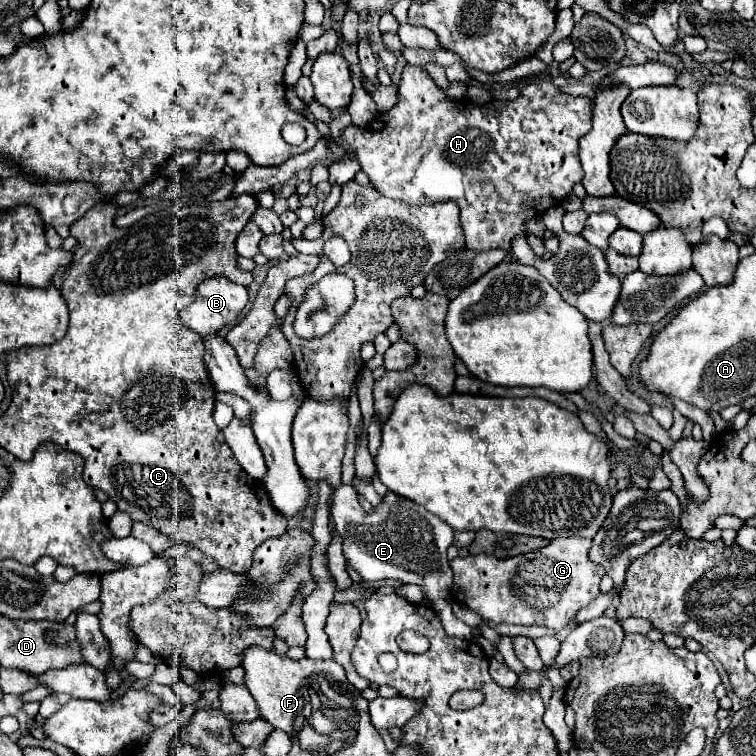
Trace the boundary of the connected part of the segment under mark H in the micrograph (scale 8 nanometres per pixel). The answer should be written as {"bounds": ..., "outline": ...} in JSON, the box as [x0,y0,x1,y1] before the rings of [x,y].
{"bounds":[228,65,592,251],"outline":[[[406,65],[402,81],[398,85],[398,103],[378,115],[366,127],[346,127],[342,131],[342,141],[336,145],[332,141],[320,139],[310,151],[296,155],[276,167],[260,167],[250,163],[248,169],[236,181],[228,199],[234,195],[270,189],[274,185],[286,183],[300,169],[314,167],[318,163],[332,163],[344,153],[354,151],[362,165],[362,171],[370,177],[370,183],[392,199],[400,199],[408,205],[426,205],[440,201],[456,201],[460,205],[460,223],[464,229],[466,249],[488,251],[506,249],[510,251],[512,241],[518,235],[526,235],[524,223],[546,209],[560,205],[576,183],[582,181],[584,171],[578,159],[578,141],[592,127],[592,103],[588,97],[572,97],[562,93],[556,85],[548,81],[530,83],[522,89],[522,95],[514,101],[492,101],[478,105],[470,99],[454,101],[434,83],[424,67]]]}

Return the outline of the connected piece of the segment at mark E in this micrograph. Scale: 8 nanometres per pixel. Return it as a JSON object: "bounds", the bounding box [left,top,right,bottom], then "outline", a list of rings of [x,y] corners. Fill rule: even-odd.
{"bounds":[332,484,472,639],"outline":[[[342,484],[334,489],[332,515],[336,517],[336,531],[342,537],[342,553],[346,563],[366,581],[396,579],[400,583],[416,583],[424,589],[432,601],[446,633],[458,639],[470,639],[472,627],[454,617],[448,601],[452,585],[452,569],[448,565],[446,549],[454,541],[454,529],[440,517],[432,515],[424,507],[396,493],[386,493],[384,501],[371,513],[365,513],[358,494],[350,485]]]}

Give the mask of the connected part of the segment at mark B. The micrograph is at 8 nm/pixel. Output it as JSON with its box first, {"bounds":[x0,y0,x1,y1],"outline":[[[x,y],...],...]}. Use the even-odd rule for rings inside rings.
{"bounds":[182,275,248,335],"outline":[[[216,275],[216,277],[210,277],[210,279],[204,279],[198,289],[196,289],[196,295],[194,295],[194,301],[190,307],[182,309],[182,321],[192,329],[196,331],[198,335],[208,335],[208,333],[218,333],[224,325],[232,323],[240,311],[244,309],[244,305],[248,303],[248,291],[244,285],[236,285],[234,281],[226,279],[224,275]]]}

